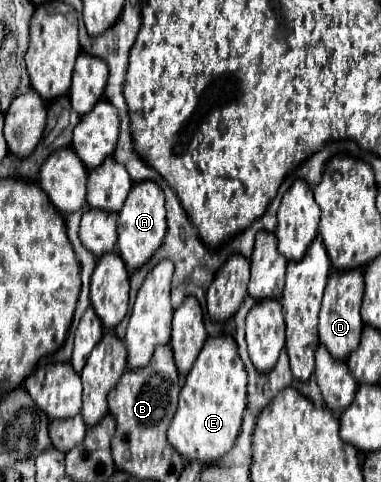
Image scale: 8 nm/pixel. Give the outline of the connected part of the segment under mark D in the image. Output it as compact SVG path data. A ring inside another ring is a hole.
M359 268L345 270L345 272L333 272L329 276L321 314L319 314L319 340L337 360L345 362L349 352L357 350L357 344L361 340L361 332L363 332L363 320L359 314L361 298L363 298L363 272Z

